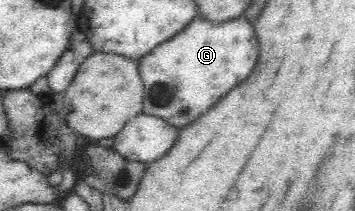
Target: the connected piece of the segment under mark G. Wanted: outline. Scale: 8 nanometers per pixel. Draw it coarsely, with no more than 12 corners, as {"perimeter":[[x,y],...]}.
{"perimeter":[[194,17],[138,61],[142,112],[190,125],[258,61],[248,19]]}

